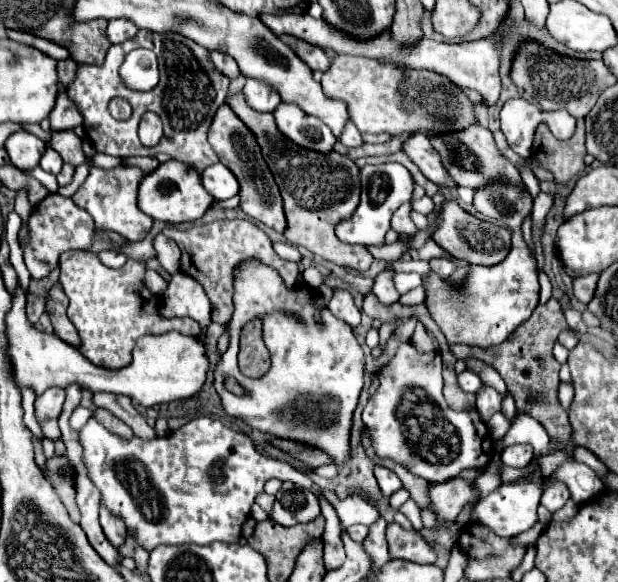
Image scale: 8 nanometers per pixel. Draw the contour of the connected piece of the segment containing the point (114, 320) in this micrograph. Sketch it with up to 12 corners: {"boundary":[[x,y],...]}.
{"boundary":[[92,251],[60,255],[68,319],[90,363],[122,369],[136,339],[180,331],[142,297],[146,263],[110,269]]}

